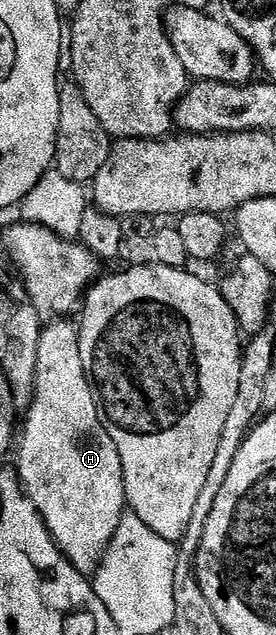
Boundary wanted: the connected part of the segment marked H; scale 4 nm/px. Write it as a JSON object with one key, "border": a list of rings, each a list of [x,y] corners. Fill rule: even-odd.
{"border":[[[68,319],[49,321],[52,322],[49,325],[47,322],[40,330],[36,392],[26,411],[28,418],[25,421],[23,418],[22,436],[18,441],[20,484],[48,524],[57,547],[67,555],[79,573],[92,575],[103,561],[110,539],[114,539],[114,531],[118,531],[118,523],[126,512],[122,459],[118,455],[118,447],[114,447],[114,439],[110,439],[94,386],[82,363],[79,328],[73,322],[71,325]]]}

